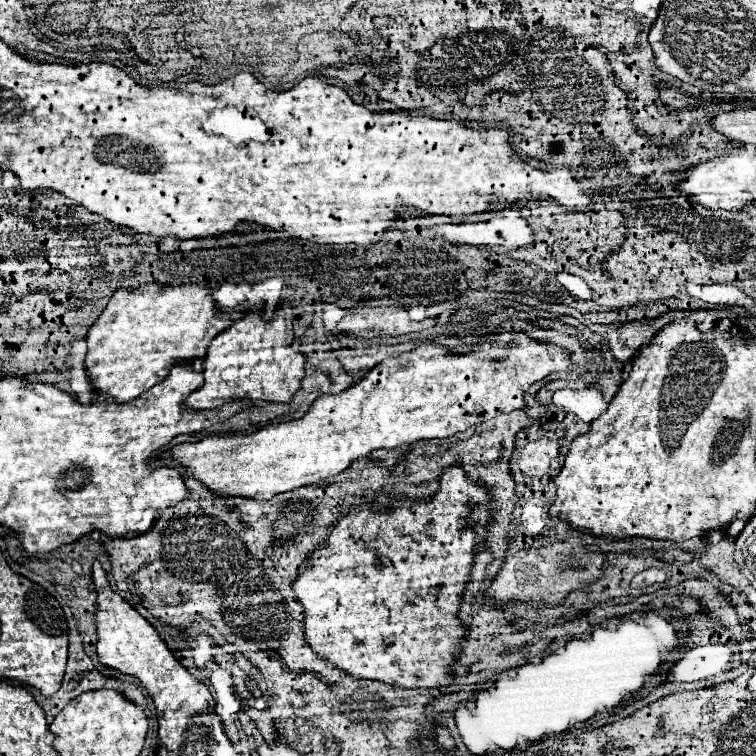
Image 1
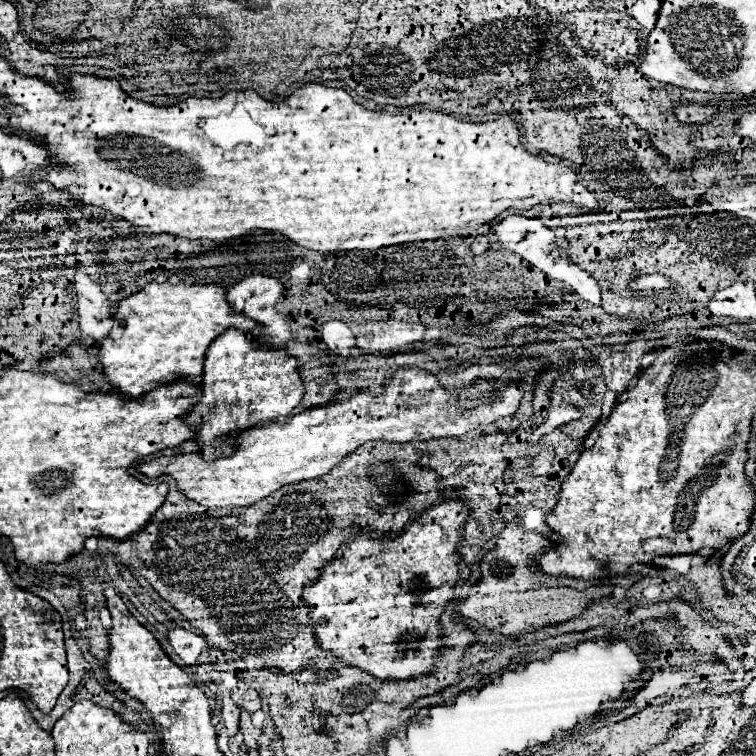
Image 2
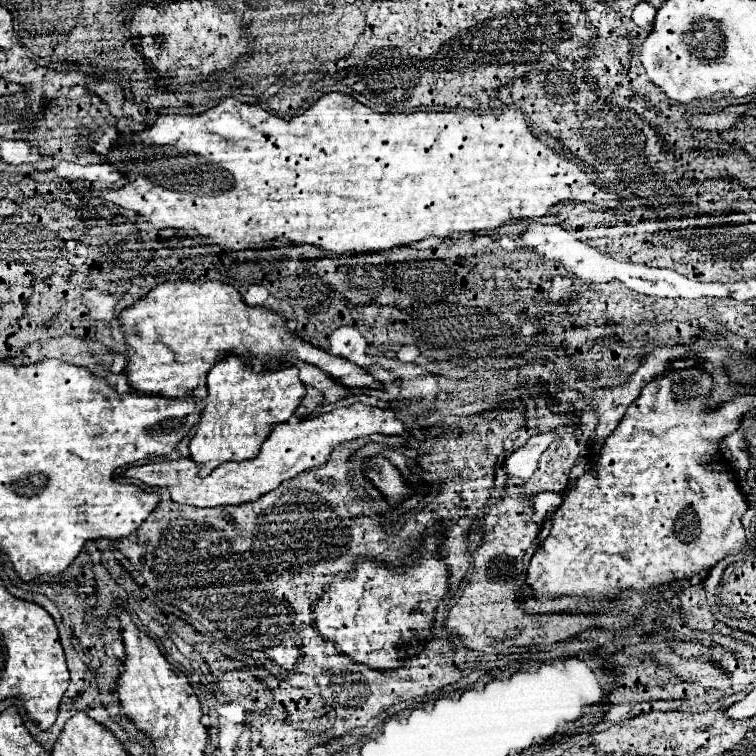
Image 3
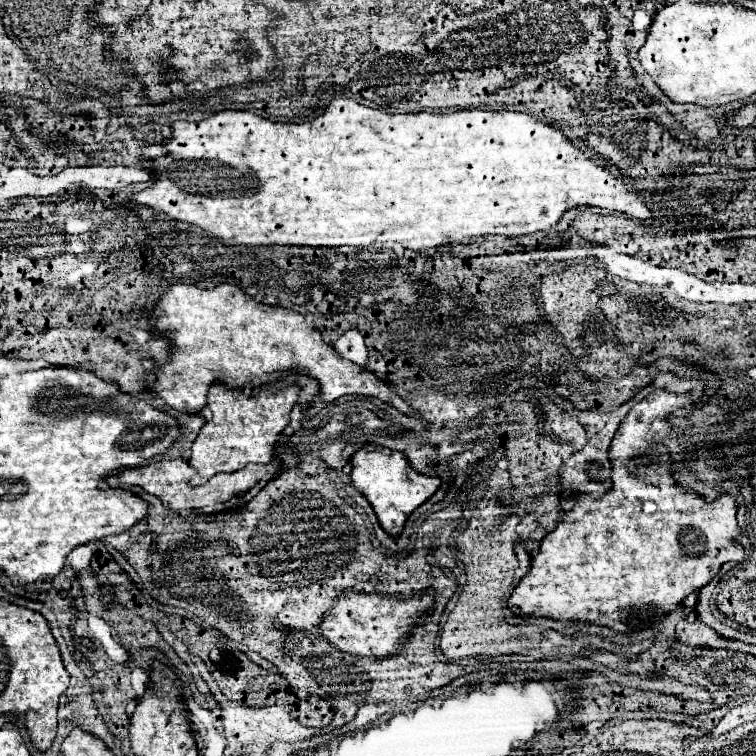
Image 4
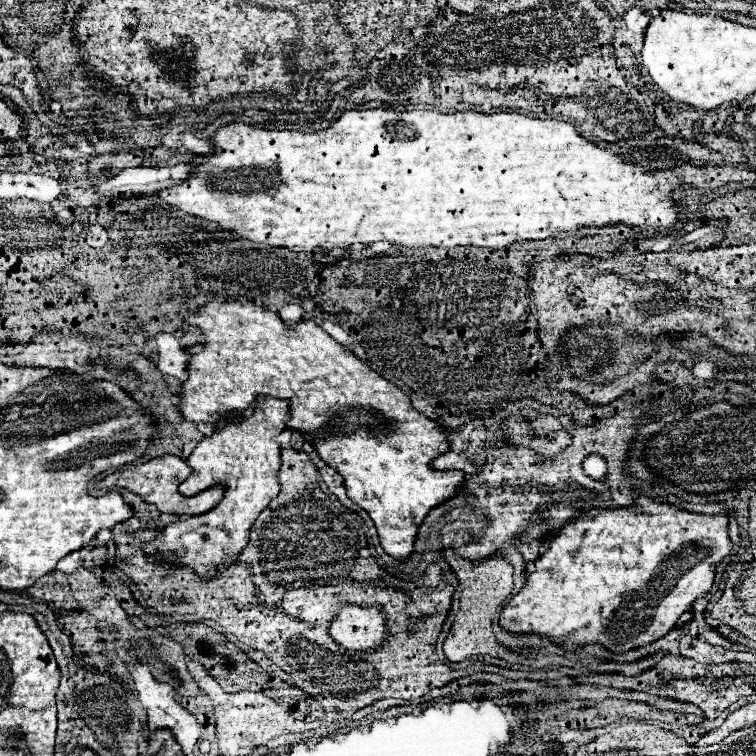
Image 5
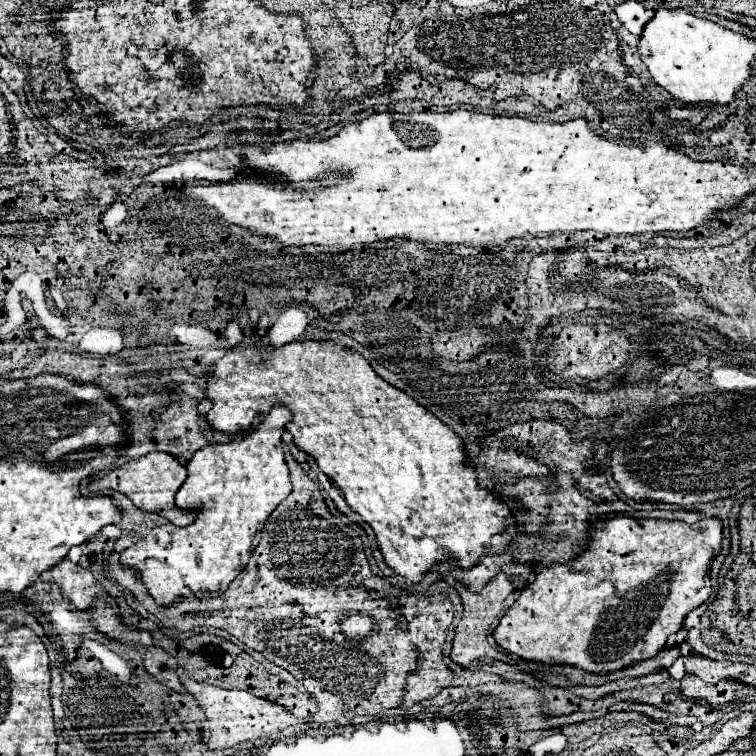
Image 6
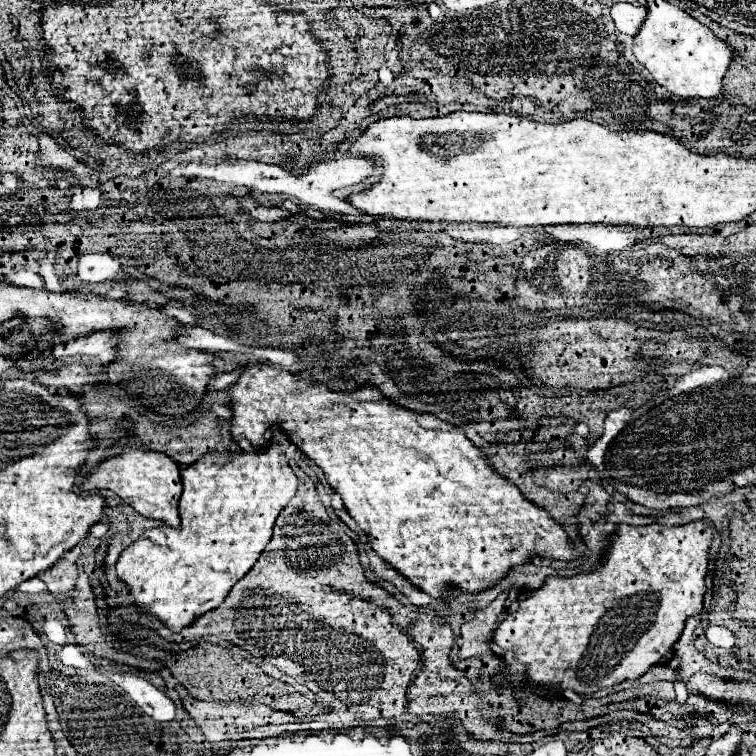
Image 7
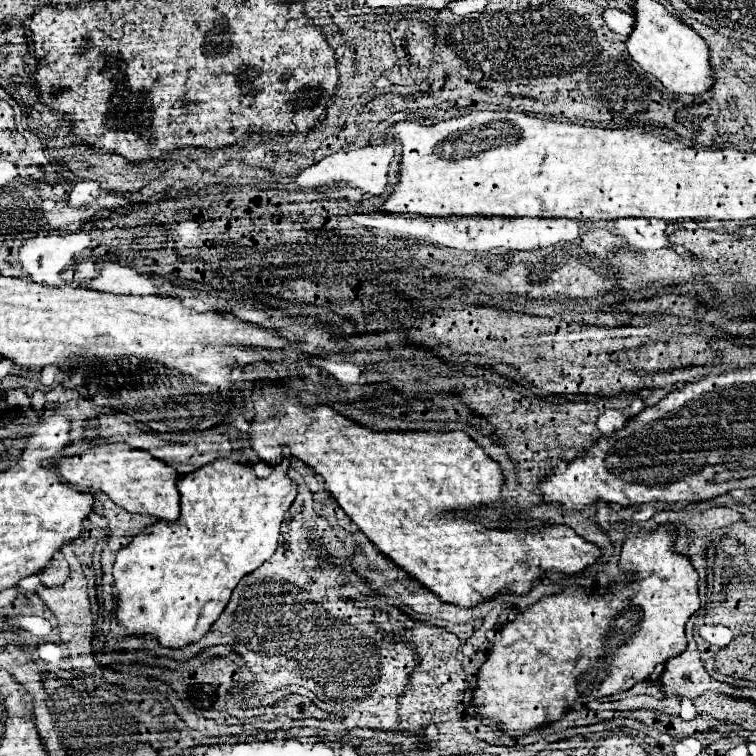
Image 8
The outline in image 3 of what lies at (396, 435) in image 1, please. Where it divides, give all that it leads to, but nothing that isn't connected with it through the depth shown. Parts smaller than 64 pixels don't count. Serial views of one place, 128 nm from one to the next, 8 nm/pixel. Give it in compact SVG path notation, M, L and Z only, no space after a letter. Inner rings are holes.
M352 404L348 408L336 408L332 412L326 412L312 420L290 420L284 424L272 426L272 432L268 440L264 440L260 454L254 460L242 460L242 462L224 462L218 466L210 476L200 478L198 466L190 458L180 460L162 460L152 462L144 466L132 466L124 472L128 478L136 478L144 482L150 488L166 488L170 492L170 498L178 504L192 504L198 508L214 508L214 506L228 506L228 504L244 504L254 502L262 494L274 490L284 480L310 470L318 468L328 460L334 446L340 442L354 440L364 434L398 434L400 422L396 420L396 412L392 408L366 408L364 404Z

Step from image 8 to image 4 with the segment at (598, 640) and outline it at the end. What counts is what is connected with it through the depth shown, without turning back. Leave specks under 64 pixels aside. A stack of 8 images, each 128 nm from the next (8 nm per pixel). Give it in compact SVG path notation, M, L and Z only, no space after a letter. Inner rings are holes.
M658 388L626 414L610 446L612 490L598 500L590 494L576 496L574 508L564 512L564 520L542 540L538 554L532 558L530 572L518 582L508 598L506 606L514 616L594 622L598 626L608 626L618 634L638 632L656 616L666 616L678 608L690 592L704 588L718 574L724 562L744 558L742 546L736 544L736 536L740 534L736 522L736 500L728 494L720 494L716 502L708 504L698 494L686 492L686 488L674 484L674 474L668 462L670 456L656 454L656 450L664 450L664 438L672 432L666 422L668 414L680 408L686 400L686 396L668 394ZM644 450L652 450L652 458L664 458L664 462L636 466L636 472L632 474L630 464L636 464Z

